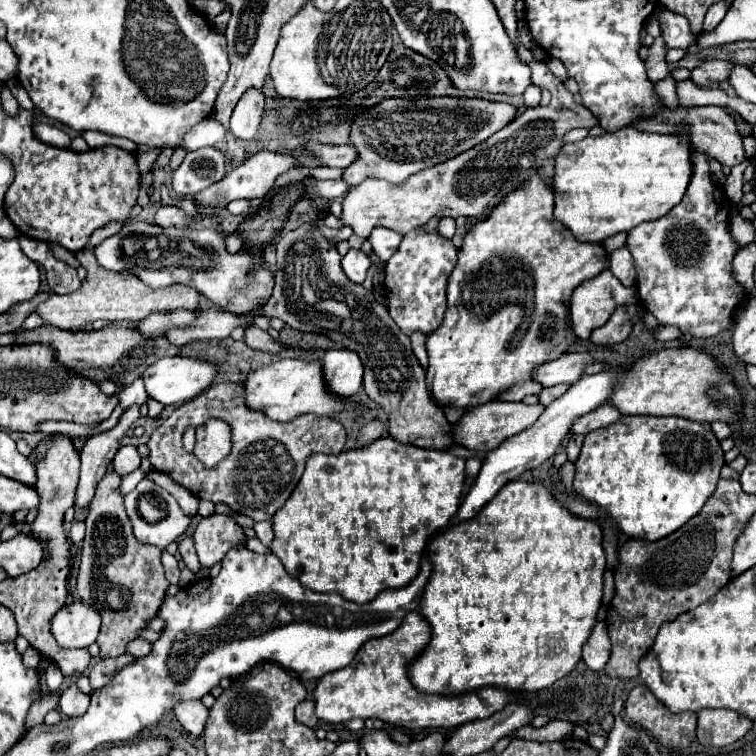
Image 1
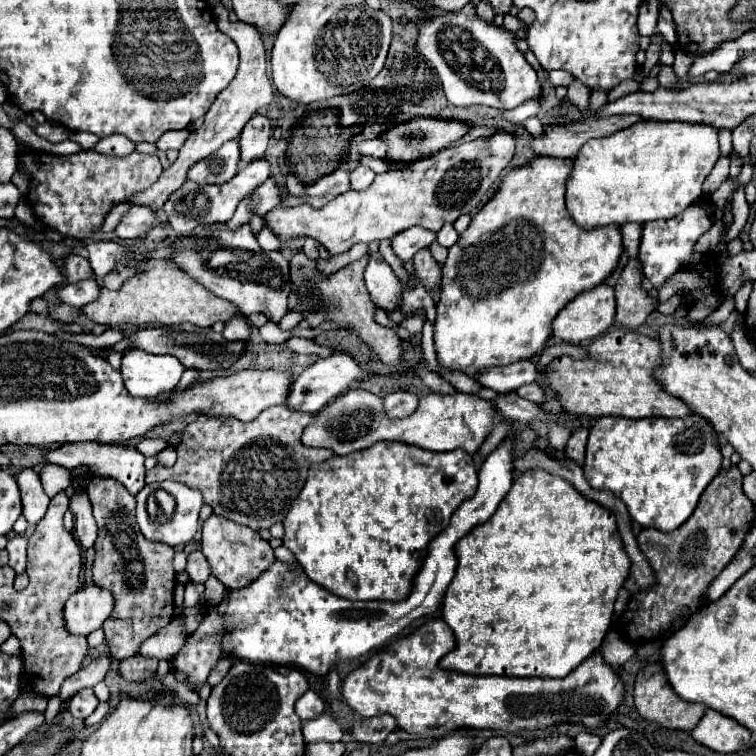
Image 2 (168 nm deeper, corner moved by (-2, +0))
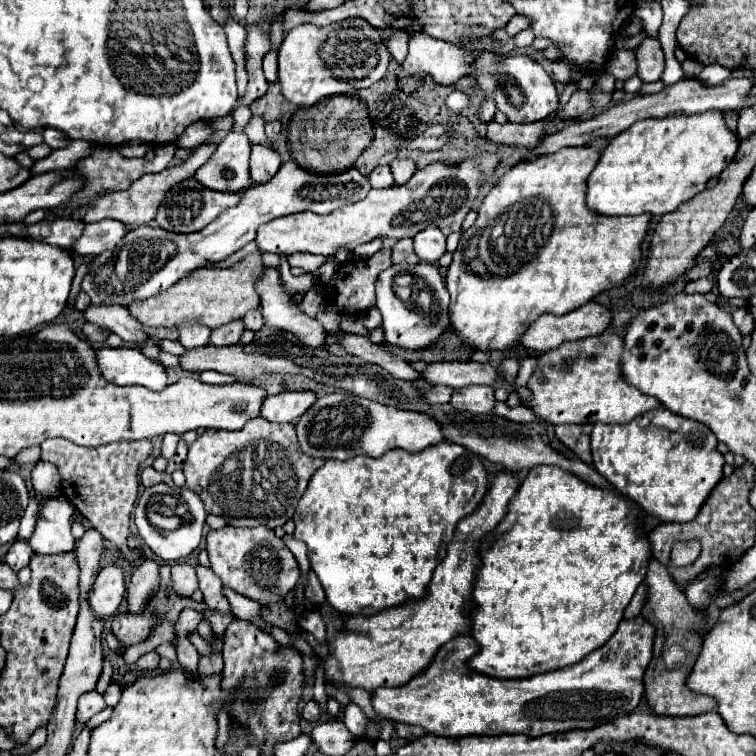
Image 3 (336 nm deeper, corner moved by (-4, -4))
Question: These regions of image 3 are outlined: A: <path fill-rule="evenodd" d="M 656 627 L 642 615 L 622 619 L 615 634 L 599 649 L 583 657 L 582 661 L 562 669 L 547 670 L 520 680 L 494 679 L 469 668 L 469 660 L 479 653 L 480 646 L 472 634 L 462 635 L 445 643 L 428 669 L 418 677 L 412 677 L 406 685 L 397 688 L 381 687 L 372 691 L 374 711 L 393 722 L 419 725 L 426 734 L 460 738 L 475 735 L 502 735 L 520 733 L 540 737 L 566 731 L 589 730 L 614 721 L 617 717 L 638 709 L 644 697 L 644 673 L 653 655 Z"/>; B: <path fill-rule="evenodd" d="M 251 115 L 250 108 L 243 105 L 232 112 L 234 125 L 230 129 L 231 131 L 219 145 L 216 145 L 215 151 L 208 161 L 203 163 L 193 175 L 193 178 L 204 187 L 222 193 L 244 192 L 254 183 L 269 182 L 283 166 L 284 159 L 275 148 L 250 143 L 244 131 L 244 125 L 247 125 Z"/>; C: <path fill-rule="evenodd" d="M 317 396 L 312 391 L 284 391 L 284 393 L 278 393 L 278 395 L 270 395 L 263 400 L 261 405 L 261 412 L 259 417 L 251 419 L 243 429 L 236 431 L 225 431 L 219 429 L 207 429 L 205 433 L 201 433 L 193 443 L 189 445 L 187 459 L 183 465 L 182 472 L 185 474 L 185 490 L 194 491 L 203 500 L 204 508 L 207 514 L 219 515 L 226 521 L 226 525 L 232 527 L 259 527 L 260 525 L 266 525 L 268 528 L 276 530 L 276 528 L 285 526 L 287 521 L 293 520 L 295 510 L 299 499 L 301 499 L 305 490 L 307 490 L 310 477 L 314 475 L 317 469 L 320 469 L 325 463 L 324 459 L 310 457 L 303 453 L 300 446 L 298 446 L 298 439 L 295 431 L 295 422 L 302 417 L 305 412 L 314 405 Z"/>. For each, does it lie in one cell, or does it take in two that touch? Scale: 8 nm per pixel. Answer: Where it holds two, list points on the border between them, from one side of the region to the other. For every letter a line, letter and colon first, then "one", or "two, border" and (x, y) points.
A: one
B: two, border (252, 144), (249, 154), (249, 174), (254, 182)
C: two, border (259, 417), (271, 422), (290, 422), (293, 424)

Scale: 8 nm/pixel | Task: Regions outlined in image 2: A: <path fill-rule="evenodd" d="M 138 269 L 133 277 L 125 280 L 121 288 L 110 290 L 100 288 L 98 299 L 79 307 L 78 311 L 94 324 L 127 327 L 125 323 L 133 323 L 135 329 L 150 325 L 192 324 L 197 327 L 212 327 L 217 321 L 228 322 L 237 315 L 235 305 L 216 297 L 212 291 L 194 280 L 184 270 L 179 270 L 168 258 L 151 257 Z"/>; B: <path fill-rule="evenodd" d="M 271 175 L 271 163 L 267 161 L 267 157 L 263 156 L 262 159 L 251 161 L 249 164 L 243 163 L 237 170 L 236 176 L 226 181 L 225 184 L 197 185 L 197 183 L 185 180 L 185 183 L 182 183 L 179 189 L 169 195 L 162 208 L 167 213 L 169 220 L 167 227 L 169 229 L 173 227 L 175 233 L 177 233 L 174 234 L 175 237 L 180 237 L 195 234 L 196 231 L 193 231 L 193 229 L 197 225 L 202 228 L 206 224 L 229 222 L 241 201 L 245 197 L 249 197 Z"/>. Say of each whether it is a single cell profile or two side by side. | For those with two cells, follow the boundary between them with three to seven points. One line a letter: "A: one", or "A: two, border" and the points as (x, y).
A: one
B: one

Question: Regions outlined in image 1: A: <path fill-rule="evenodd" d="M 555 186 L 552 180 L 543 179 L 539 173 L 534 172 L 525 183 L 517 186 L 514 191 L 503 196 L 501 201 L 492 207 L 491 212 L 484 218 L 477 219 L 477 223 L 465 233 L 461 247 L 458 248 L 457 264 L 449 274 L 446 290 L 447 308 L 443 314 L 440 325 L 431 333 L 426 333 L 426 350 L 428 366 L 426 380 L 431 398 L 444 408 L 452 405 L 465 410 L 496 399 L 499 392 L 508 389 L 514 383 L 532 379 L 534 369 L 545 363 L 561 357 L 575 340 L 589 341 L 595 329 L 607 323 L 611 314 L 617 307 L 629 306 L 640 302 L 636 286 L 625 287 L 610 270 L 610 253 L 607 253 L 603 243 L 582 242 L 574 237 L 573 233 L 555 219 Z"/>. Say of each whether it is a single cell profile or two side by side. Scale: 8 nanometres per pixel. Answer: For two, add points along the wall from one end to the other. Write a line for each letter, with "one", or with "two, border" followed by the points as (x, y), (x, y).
A: two, border (609, 270), (604, 269), (587, 278), (570, 295), (569, 324), (577, 339)

